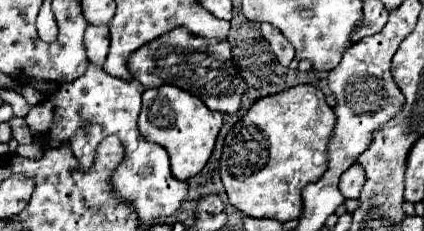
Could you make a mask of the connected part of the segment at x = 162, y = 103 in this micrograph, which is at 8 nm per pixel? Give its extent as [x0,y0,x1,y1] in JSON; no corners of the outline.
[138,84,222,182]

